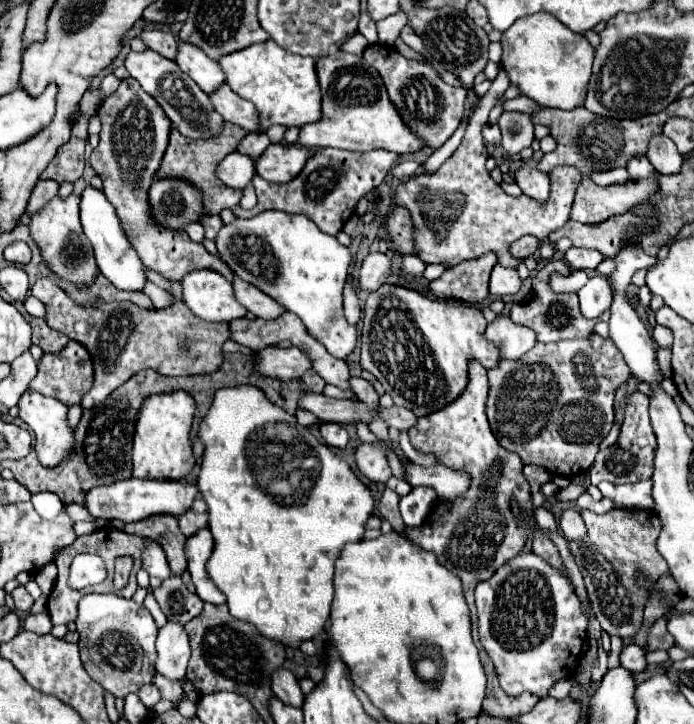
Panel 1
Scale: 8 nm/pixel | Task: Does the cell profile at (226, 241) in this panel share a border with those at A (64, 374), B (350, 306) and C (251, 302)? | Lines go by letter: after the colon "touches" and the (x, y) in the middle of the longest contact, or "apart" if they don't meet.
A: apart
B: touches (342, 303)
C: touches (261, 291)

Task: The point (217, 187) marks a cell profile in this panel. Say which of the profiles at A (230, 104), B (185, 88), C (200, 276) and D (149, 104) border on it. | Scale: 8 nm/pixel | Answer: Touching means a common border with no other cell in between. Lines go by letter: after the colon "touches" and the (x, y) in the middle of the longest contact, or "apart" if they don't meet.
A: touches (238, 125)
B: touches (197, 138)
C: apart
D: touches (163, 153)

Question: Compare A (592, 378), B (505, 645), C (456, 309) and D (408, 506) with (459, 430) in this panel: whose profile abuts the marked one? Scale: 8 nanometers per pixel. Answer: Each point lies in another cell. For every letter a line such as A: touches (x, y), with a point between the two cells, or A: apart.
A: touches (491, 428)
B: touches (481, 582)
C: touches (462, 389)
D: touches (425, 518)

